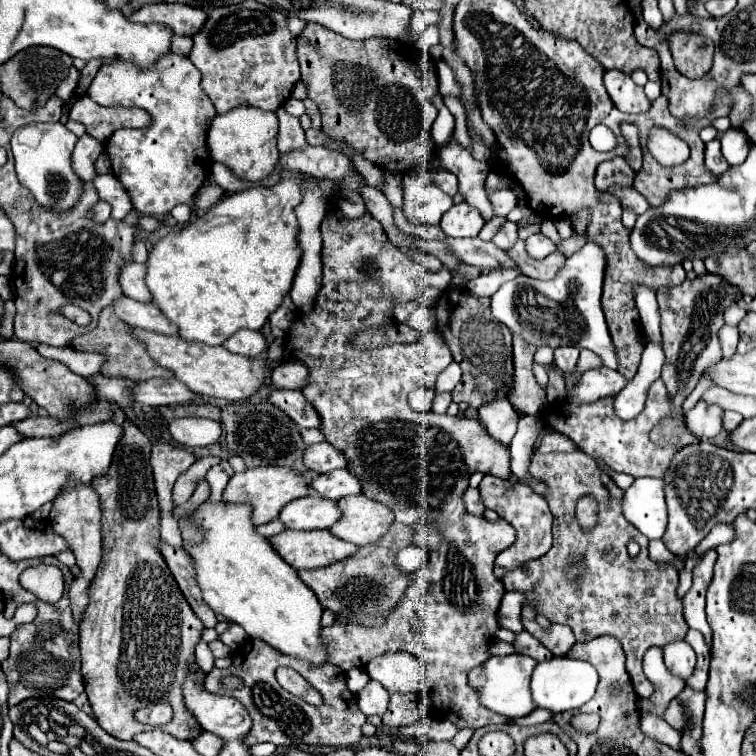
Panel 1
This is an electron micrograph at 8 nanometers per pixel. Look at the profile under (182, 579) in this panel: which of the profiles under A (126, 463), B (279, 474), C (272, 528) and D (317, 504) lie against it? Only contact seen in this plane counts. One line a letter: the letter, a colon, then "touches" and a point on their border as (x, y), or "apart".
A: touches (178, 584)
B: apart
C: apart
D: apart

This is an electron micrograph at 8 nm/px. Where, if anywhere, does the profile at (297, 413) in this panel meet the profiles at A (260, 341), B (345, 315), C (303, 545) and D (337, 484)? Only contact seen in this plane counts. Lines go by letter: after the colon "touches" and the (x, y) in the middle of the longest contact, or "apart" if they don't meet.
A: apart
B: touches (312, 407)
C: apart
D: apart

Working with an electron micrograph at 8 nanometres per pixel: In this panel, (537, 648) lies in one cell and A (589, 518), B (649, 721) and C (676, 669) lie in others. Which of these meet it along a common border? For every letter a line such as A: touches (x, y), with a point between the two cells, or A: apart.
A: apart
B: apart
C: apart

